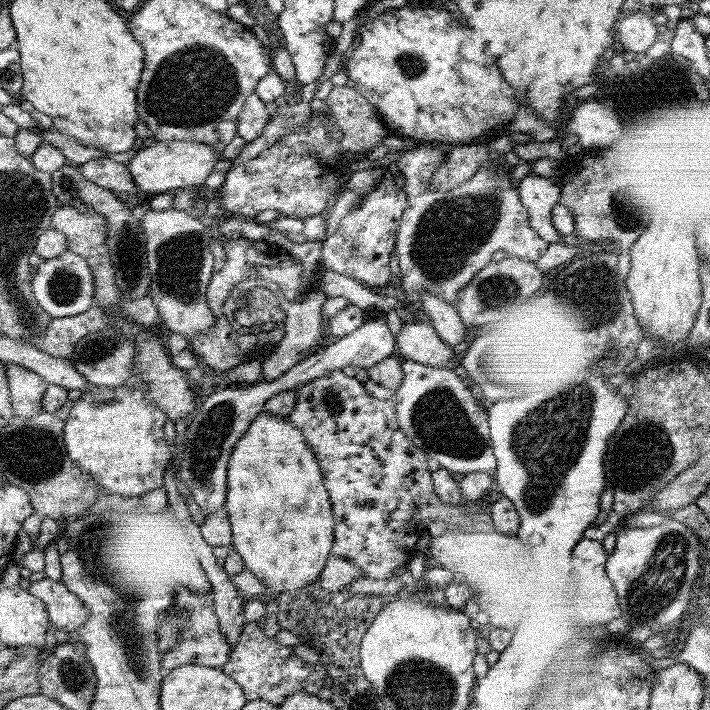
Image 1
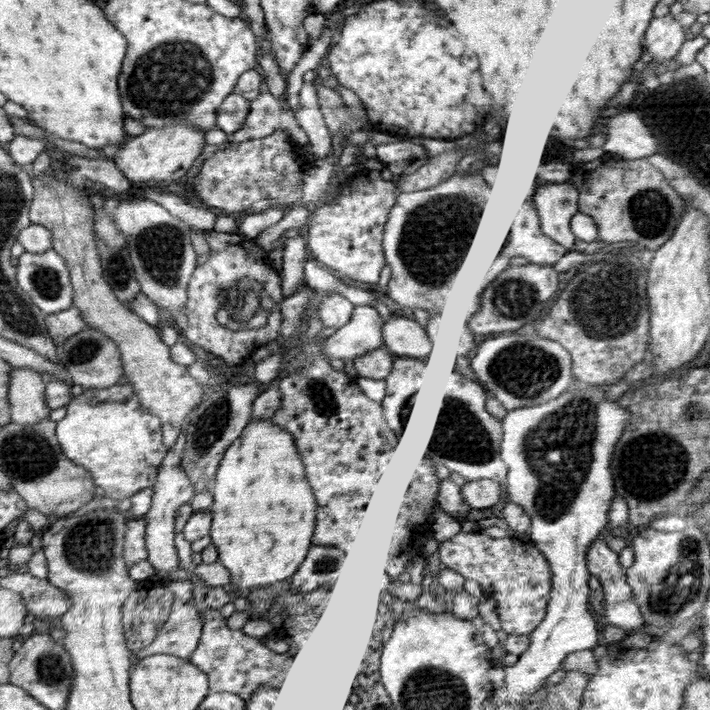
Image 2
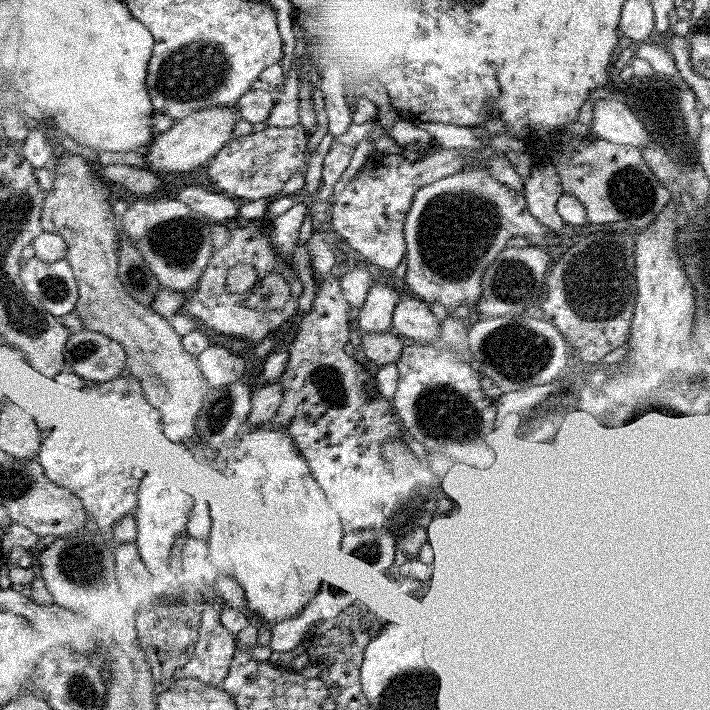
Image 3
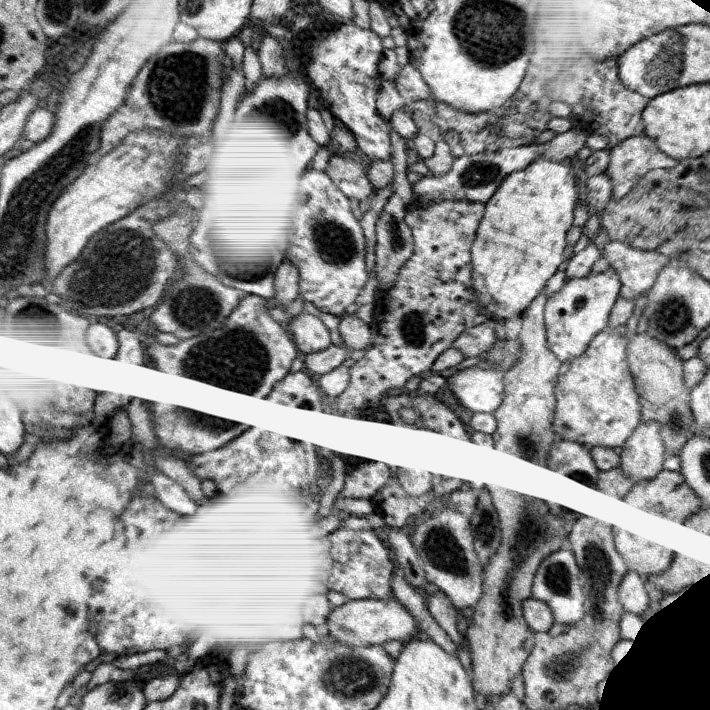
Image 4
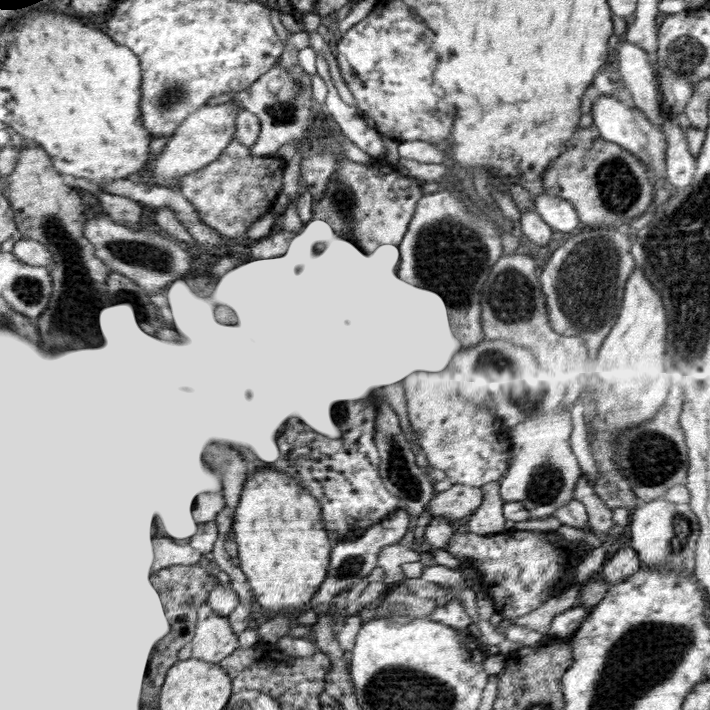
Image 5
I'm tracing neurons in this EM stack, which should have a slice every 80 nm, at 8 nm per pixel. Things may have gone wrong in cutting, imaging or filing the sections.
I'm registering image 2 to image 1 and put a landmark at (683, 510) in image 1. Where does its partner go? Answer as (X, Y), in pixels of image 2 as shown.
(699, 516)

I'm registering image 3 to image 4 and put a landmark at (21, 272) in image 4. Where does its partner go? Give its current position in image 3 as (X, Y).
(674, 233)

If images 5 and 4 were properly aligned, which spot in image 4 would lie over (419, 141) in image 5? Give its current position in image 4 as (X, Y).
(173, 509)

